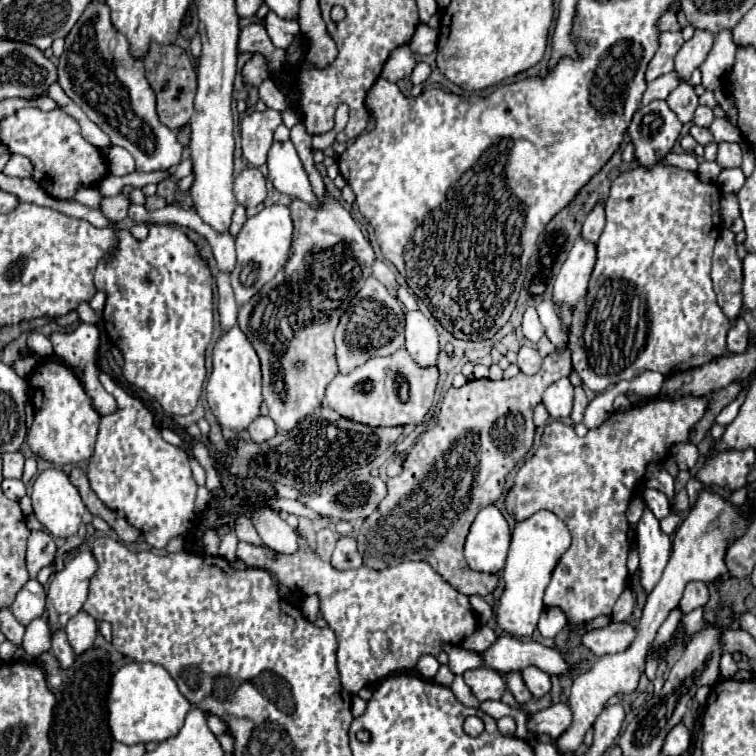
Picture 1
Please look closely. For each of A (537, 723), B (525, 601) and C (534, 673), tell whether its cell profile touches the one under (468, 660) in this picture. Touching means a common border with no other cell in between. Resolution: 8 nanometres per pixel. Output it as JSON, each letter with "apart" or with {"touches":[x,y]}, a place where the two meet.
{"A":"apart","B":"apart","C":"apart"}

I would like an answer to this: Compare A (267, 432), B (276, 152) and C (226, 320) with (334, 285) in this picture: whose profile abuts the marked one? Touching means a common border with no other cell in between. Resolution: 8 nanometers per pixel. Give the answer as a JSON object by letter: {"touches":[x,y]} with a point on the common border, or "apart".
{"A":{"touches":[273,422]},"B":{"touches":[307,177]},"C":{"touches":[236,316]}}

